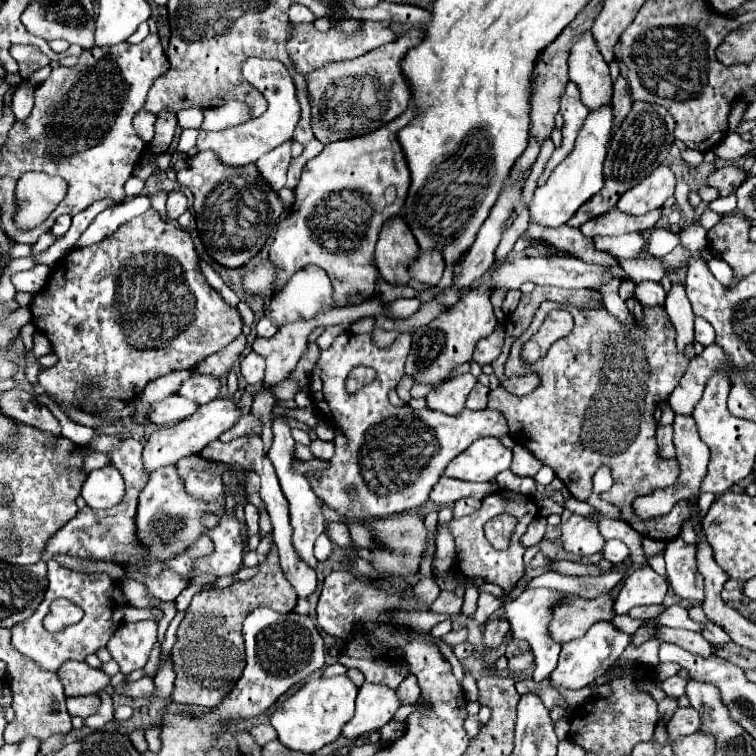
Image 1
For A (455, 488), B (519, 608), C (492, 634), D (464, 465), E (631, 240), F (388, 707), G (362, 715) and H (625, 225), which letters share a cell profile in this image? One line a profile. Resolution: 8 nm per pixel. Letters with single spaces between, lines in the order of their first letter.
A
B
C
D
E
F G
H

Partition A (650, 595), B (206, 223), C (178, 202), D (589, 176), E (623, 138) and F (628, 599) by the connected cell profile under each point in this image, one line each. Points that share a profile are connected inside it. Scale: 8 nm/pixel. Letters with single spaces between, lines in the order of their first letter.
A F
B
C
D
E

